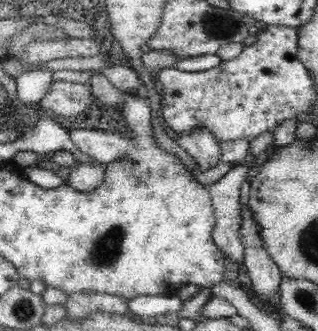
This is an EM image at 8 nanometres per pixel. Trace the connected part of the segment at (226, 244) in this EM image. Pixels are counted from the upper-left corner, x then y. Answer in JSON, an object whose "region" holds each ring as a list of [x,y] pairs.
{"region":[[[237,162],[217,182],[207,187],[216,221],[212,231],[213,241],[228,259],[239,265],[244,263],[241,238],[243,210],[239,197],[248,171],[245,164]]]}

